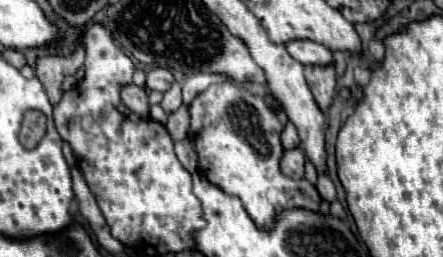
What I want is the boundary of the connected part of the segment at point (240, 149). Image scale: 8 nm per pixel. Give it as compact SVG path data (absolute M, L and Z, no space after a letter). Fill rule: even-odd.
M220 82L210 84L204 92L200 92L190 104L190 140L198 152L198 170L206 176L206 180L218 186L224 194L240 198L244 210L254 220L254 224L262 230L270 230L276 222L276 214L284 210L310 210L318 212L320 194L308 180L292 180L280 172L282 158L282 124L276 114L266 106L262 96L252 94L248 88L238 86L236 82Z

